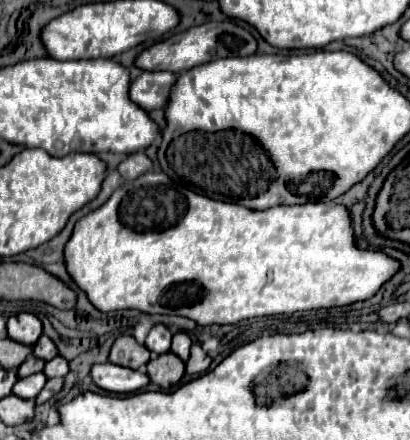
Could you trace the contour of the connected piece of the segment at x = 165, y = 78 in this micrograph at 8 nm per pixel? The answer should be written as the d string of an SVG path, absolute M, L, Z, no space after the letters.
M143 72L133 84L131 84L131 100L139 104L141 108L155 110L165 108L169 102L171 88L177 82L177 72Z

